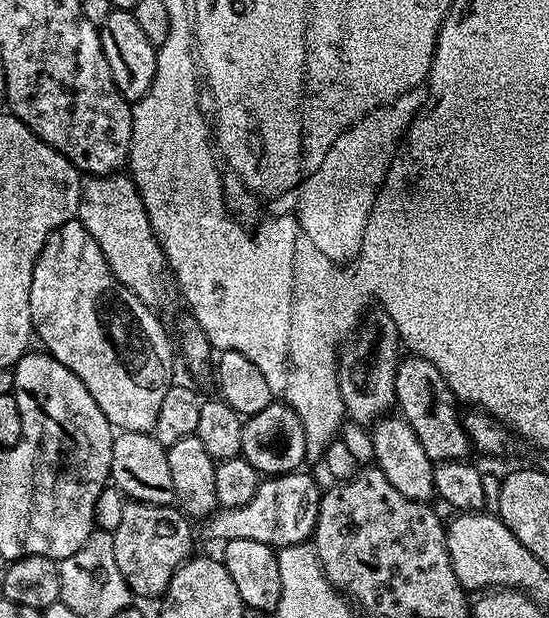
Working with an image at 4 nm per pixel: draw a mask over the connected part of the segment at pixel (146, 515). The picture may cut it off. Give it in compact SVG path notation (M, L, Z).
M129 501L123 507L123 516L119 523L119 527L115 527L115 531L112 533L113 542L115 543L115 564L119 566L119 572L122 573L123 579L127 583L127 587L129 588L130 594L136 595L137 593L141 597L157 597L160 598L162 594L164 594L165 590L169 588L169 584L171 583L171 579L175 575L175 571L179 568L179 566L185 564L186 561L189 560L191 554L194 552L193 549L193 533L195 537L195 529L191 526L190 518L186 516L184 512L180 508L174 507L173 505L148 505L147 503L143 503L142 501Z

